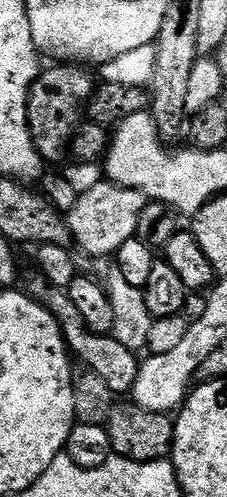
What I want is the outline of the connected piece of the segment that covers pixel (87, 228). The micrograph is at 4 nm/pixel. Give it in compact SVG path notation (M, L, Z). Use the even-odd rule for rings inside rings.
M102 182L95 184L87 193L80 195L71 211L66 213L65 219L71 229L72 241L83 252L91 256L107 256L118 253L125 242L136 239L139 228L139 219L143 216L143 207L149 201L142 192L132 188L120 188L117 184Z

